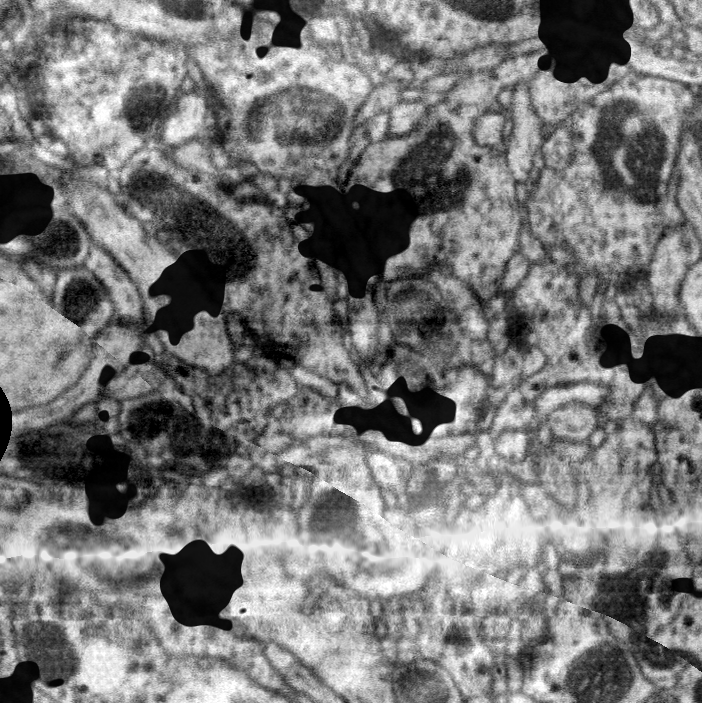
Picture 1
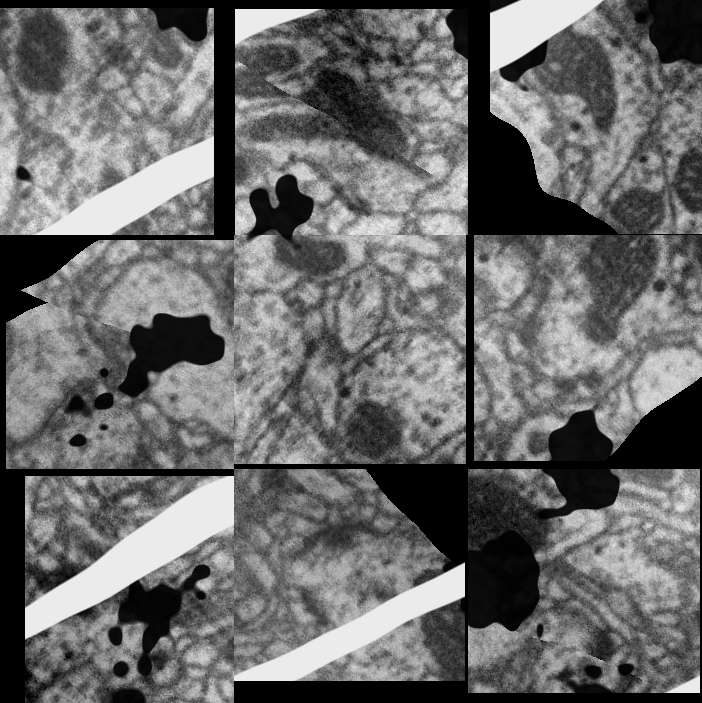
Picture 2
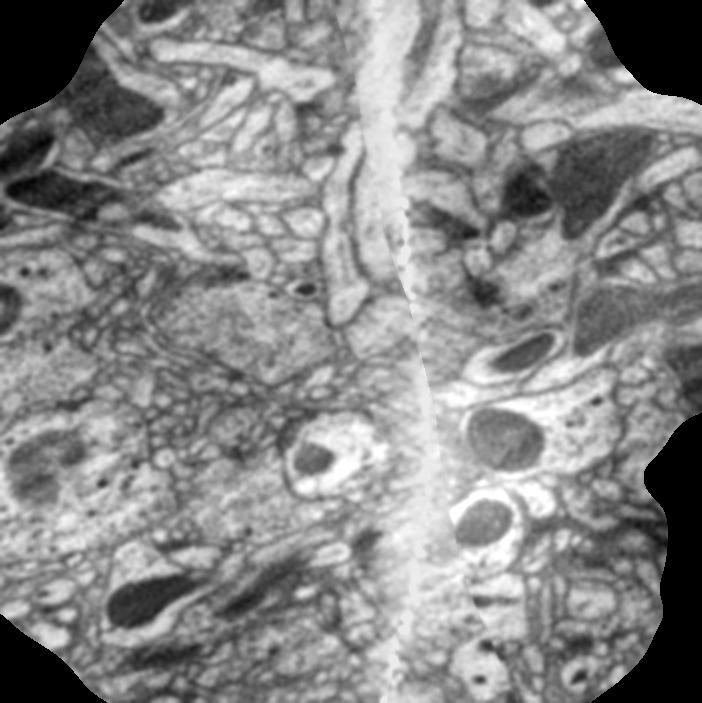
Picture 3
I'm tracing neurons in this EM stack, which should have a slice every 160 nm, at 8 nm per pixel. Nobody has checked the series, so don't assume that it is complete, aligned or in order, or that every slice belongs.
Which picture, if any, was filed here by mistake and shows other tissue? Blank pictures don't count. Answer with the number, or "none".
3

